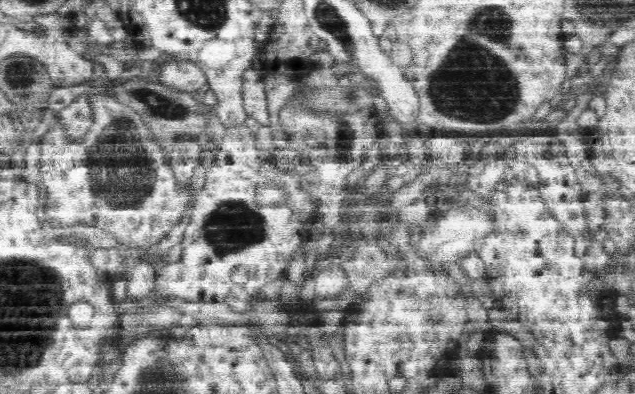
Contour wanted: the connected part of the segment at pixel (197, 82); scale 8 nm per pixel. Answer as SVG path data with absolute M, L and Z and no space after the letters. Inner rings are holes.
M179 58L162 64L155 79L169 85L172 89L187 90L187 92L197 90L207 83L204 68L200 64Z

